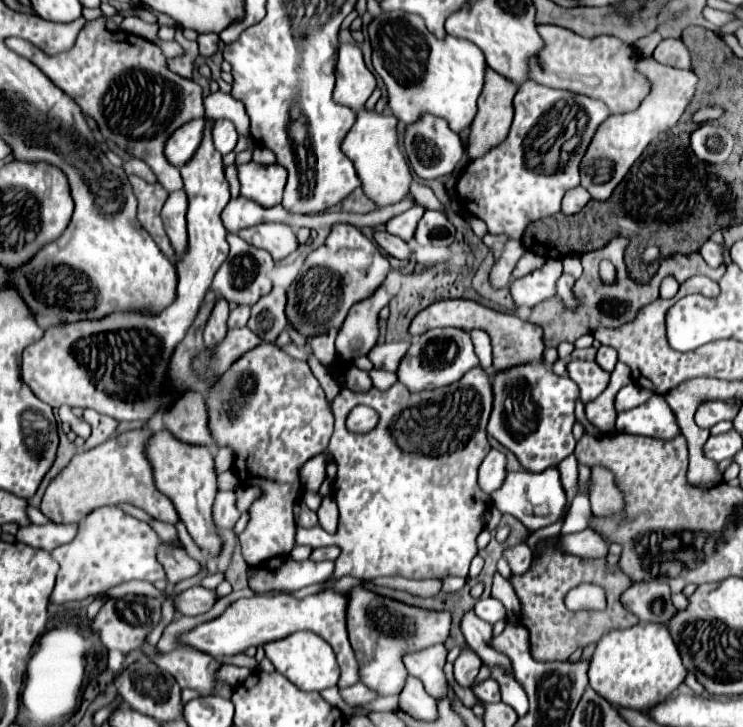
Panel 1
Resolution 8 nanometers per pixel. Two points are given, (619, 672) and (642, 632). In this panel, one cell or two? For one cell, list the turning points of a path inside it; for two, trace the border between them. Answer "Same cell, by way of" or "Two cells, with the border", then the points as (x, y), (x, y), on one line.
Same cell, by way of (618, 670), (638, 655)

